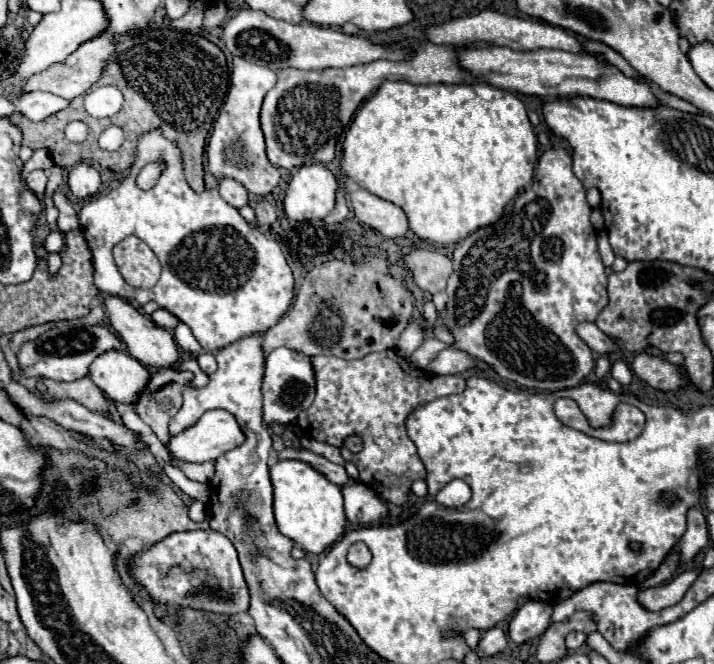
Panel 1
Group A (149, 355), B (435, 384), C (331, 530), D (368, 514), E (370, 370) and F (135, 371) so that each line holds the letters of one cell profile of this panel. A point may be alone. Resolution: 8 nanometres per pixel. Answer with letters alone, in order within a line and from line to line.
A
B E
C
D
F

